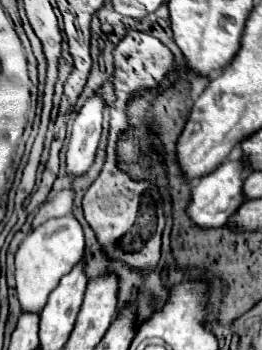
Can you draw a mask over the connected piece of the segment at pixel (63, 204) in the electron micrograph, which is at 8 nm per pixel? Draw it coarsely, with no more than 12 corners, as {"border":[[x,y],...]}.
{"border":[[59,190],[41,204],[33,226],[55,216],[71,214],[73,192]]}

